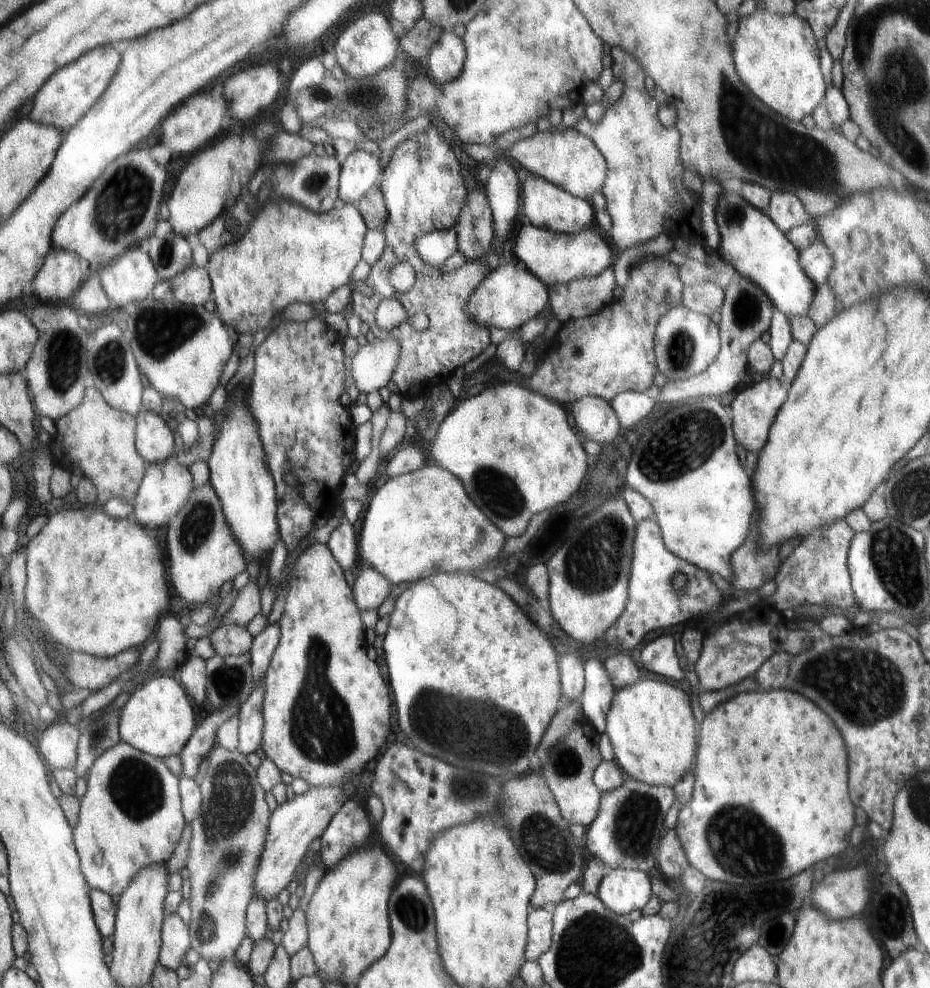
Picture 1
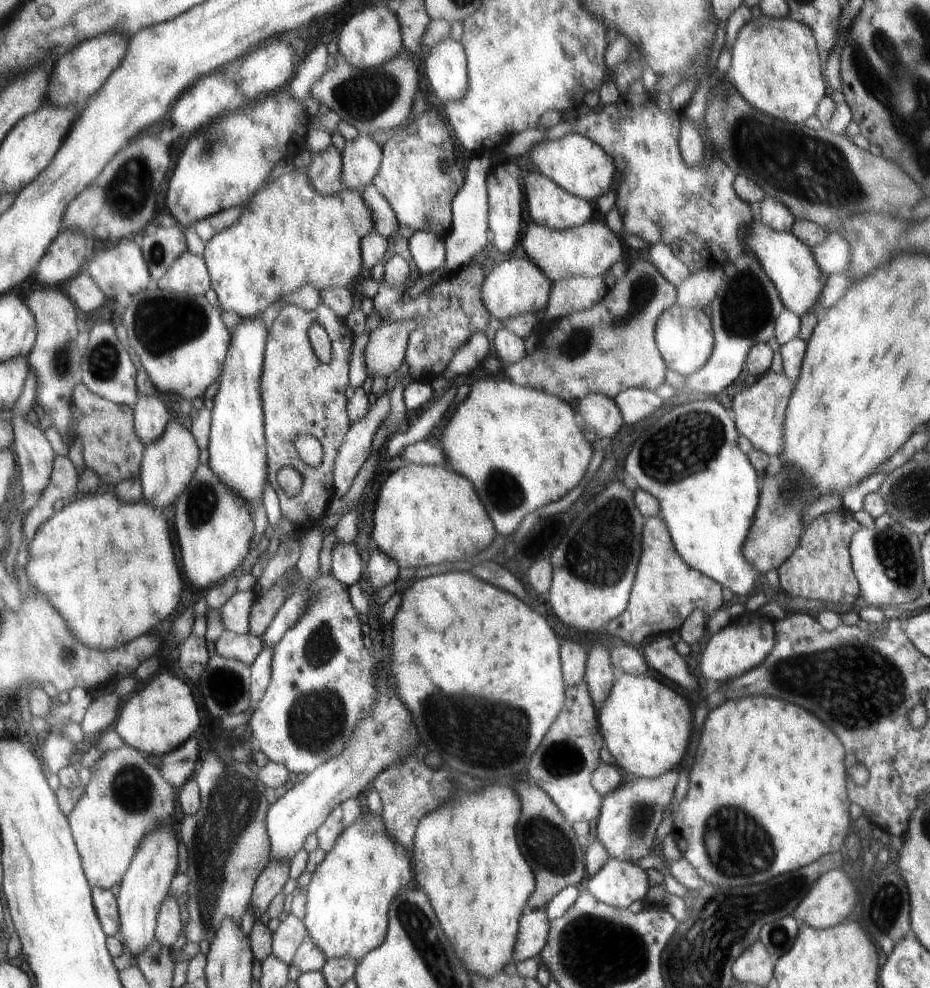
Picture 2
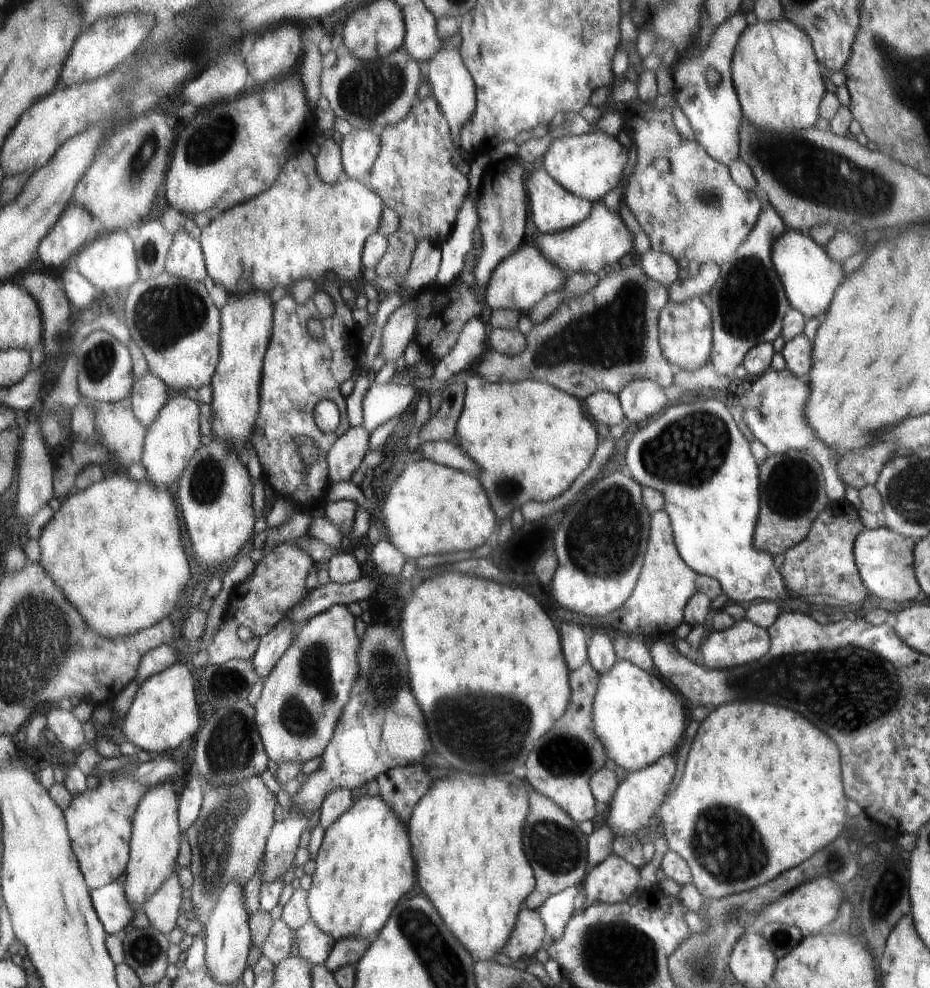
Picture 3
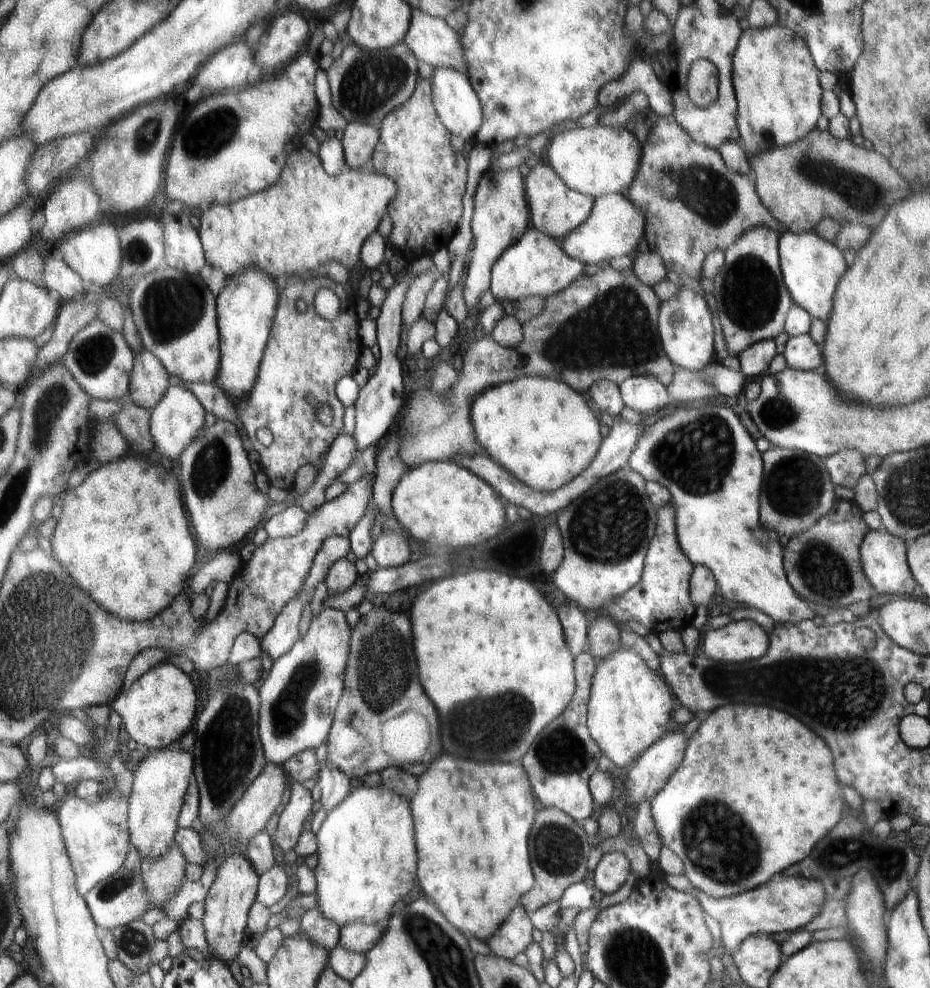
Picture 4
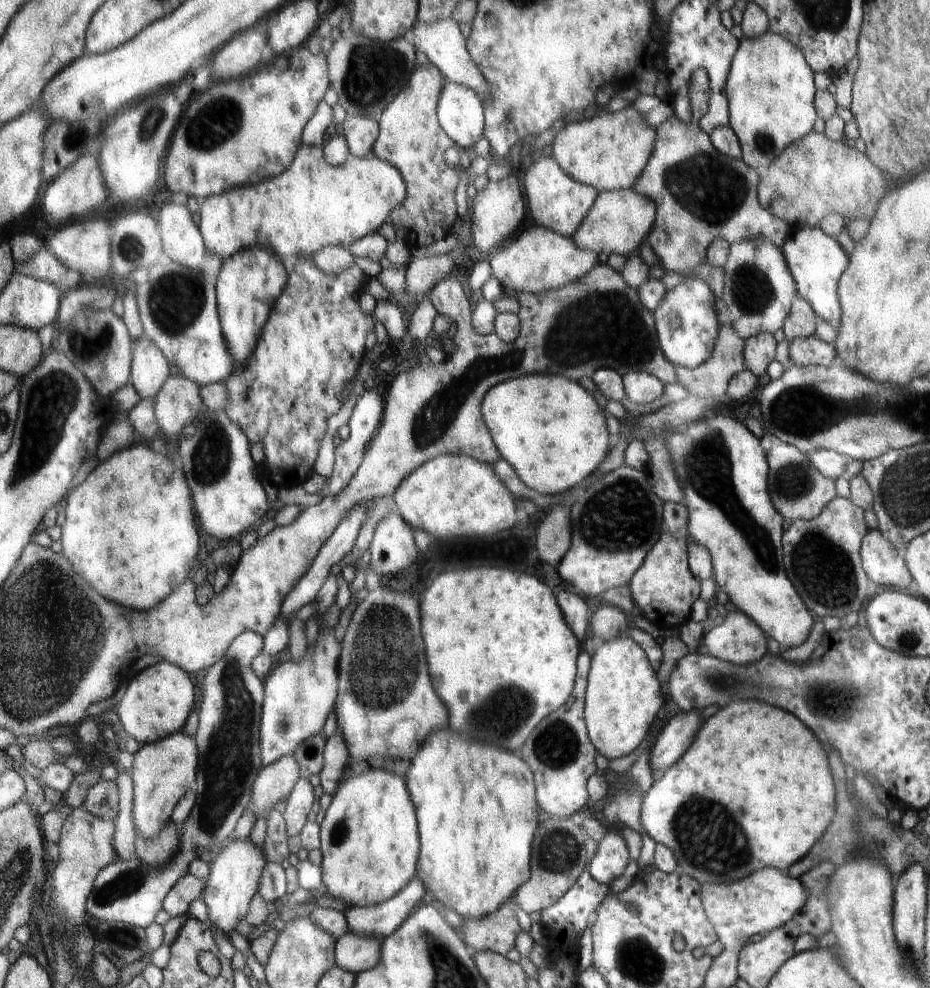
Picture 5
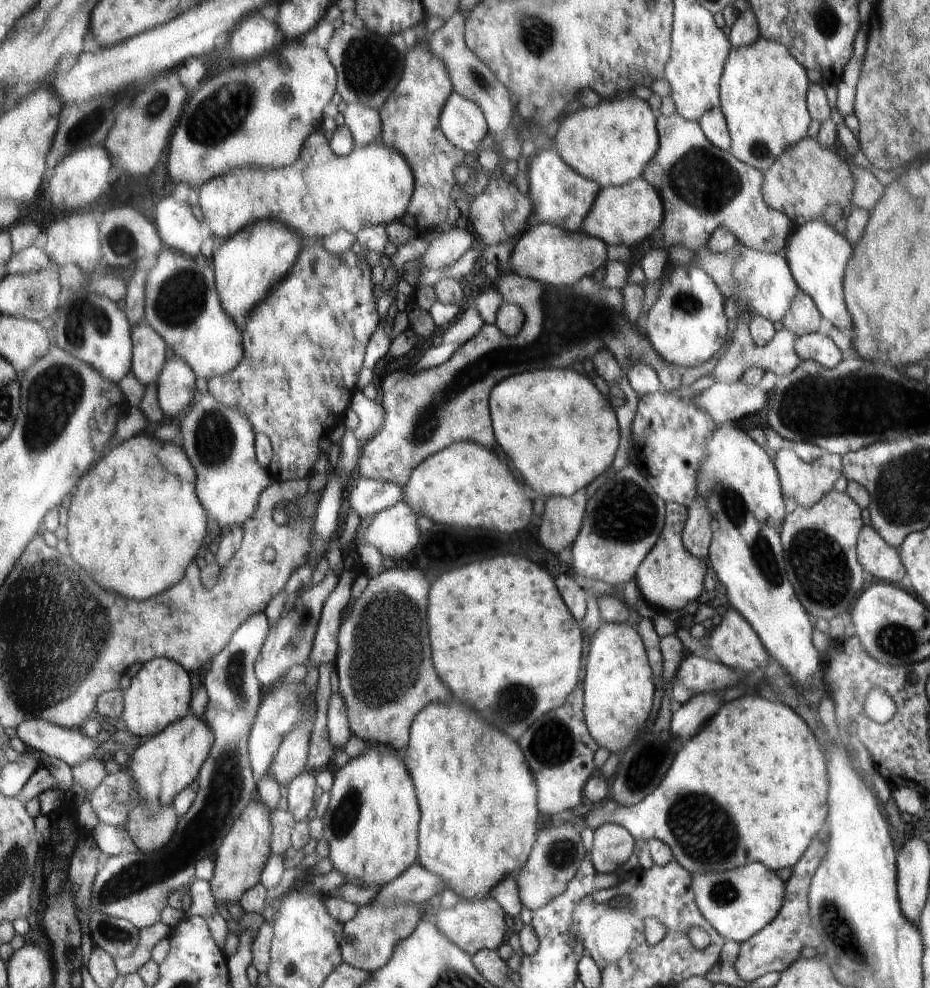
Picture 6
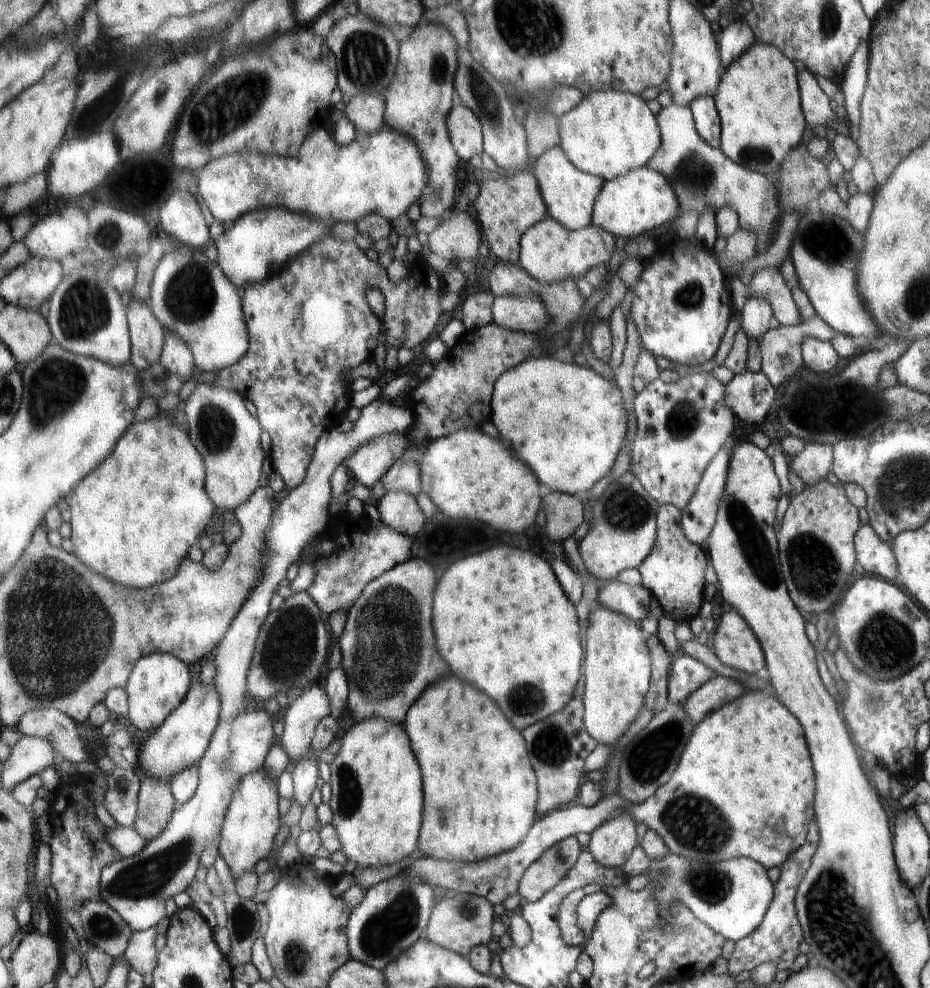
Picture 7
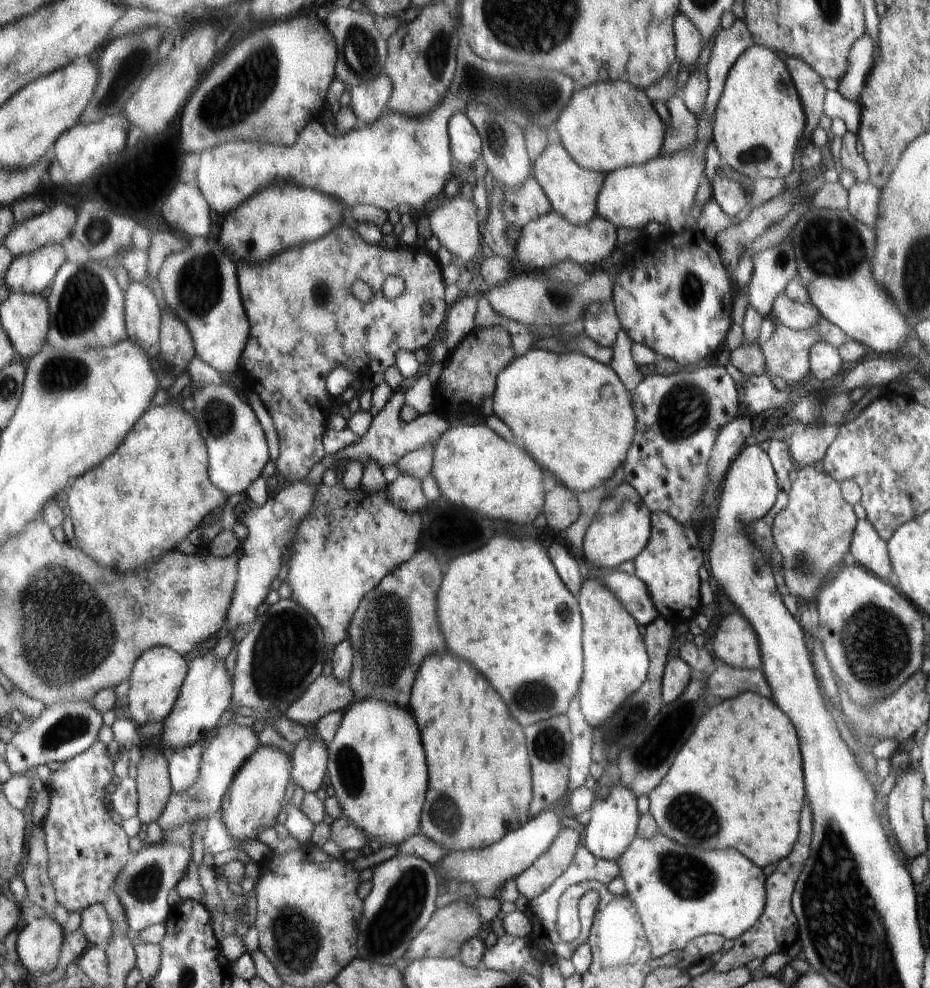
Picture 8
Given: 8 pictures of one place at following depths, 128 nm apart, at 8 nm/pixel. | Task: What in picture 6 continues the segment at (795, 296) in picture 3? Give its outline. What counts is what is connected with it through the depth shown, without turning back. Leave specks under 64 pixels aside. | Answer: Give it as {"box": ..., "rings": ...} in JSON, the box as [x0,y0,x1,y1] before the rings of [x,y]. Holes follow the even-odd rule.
{"box":[785,219,855,332],"rings":[[[822,219],[795,226],[787,247],[785,259],[790,272],[793,273],[797,287],[805,292],[816,305],[821,318],[830,320],[833,326],[847,332],[853,328],[853,322],[848,306],[845,303],[844,280],[846,267],[854,255],[855,246],[844,234],[839,233]]]}

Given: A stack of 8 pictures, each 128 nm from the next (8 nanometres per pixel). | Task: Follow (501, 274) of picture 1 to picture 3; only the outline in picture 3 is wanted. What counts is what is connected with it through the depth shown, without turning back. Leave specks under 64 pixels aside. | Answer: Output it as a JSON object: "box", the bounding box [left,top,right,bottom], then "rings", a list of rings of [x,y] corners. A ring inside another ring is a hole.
{"box":[485,242,568,314],"rings":[[[525,242],[493,270],[485,286],[485,302],[492,311],[518,309],[525,314],[540,303],[545,295],[560,291],[566,284],[566,278],[568,273],[564,269],[560,268],[556,262],[550,261],[533,242]]]}

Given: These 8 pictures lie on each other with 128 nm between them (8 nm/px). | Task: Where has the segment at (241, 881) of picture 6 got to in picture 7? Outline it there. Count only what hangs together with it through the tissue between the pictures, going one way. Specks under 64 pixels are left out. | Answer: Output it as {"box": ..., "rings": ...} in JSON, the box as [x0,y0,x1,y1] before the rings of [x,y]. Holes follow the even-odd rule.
{"box":[220,768,281,879],"rings":[[[264,768],[241,778],[241,784],[234,794],[233,804],[230,804],[229,815],[226,816],[220,843],[221,854],[228,860],[234,879],[240,878],[246,872],[254,871],[256,862],[270,855],[274,838],[281,826],[279,799],[277,780],[270,777]]]}

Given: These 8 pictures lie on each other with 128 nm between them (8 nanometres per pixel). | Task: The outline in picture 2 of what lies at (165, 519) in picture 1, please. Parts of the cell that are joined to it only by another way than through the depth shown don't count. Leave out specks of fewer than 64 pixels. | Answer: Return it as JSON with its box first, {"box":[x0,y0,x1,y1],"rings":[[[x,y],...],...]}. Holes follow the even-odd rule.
{"box":[141,413,202,510],"rings":[[[174,413],[174,418],[162,437],[162,440],[148,445],[143,460],[141,474],[144,500],[153,505],[156,510],[166,510],[174,502],[178,502],[183,492],[189,488],[197,475],[202,460],[200,460],[200,444],[195,434],[184,428],[182,421]]]}

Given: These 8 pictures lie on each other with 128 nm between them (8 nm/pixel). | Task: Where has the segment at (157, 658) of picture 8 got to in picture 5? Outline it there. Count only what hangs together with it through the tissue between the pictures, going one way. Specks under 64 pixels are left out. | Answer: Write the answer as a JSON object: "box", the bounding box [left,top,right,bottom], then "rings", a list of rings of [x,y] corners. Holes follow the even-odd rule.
{"box":[116,660,196,745],"rings":[[[162,660],[130,679],[129,683],[126,697],[116,710],[131,738],[146,745],[185,730],[188,718],[196,710],[196,686],[184,668]]]}

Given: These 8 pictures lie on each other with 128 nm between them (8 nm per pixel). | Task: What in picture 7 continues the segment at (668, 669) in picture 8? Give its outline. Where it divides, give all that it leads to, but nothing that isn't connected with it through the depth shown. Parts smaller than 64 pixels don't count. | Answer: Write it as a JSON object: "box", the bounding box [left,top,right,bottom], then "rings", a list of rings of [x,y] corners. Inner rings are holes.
{"box":[668,653,717,704],"rings":[[[679,653],[671,662],[668,672],[668,702],[681,704],[686,702],[702,684],[709,683],[717,676],[716,672],[702,662]]]}

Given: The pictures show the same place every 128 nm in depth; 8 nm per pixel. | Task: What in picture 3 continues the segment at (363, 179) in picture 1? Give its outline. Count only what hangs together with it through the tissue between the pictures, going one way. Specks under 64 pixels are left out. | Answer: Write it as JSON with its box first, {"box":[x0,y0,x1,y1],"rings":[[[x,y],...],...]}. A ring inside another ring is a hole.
{"box":[337,128,381,180],"rings":[[[352,128],[348,134],[337,138],[344,171],[350,178],[360,180],[363,174],[372,172],[381,148],[378,131]]]}

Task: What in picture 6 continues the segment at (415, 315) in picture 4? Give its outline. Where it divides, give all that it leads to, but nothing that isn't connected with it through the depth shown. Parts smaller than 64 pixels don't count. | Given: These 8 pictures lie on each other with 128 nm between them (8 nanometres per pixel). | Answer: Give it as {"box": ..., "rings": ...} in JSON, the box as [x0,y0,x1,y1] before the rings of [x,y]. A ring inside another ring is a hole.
{"box":[421,226,476,269],"rings":[[[458,226],[450,232],[436,233],[436,237],[421,256],[421,268],[442,269],[453,265],[464,252],[474,246],[474,238],[476,236]]]}

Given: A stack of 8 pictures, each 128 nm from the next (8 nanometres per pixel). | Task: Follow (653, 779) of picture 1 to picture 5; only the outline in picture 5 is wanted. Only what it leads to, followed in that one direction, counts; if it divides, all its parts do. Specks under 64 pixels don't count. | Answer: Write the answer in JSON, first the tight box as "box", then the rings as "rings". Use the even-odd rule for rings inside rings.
{"box":[586,636,664,760],"rings":[[[620,636],[597,643],[594,668],[590,668],[590,688],[586,688],[586,724],[590,724],[589,740],[598,744],[598,753],[614,760],[628,756],[640,746],[648,734],[664,698],[653,666],[632,637]]]}

